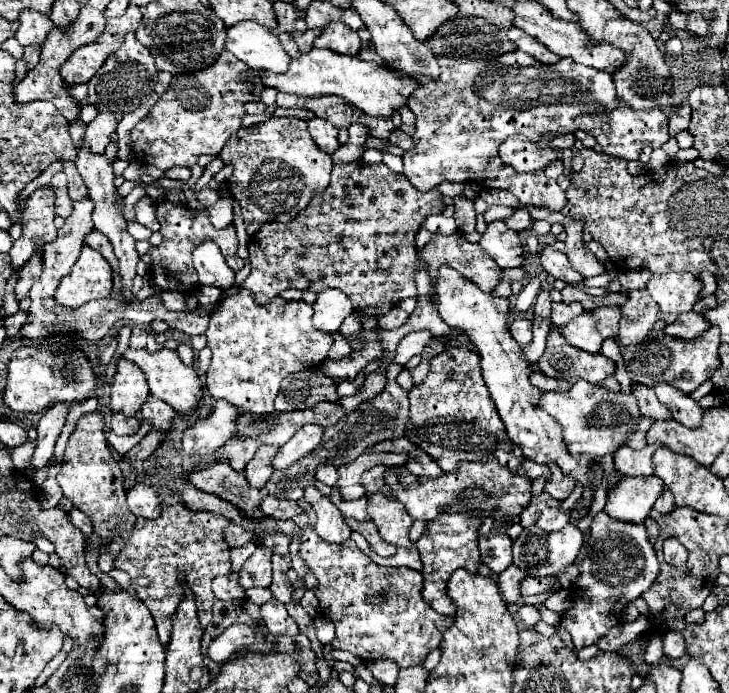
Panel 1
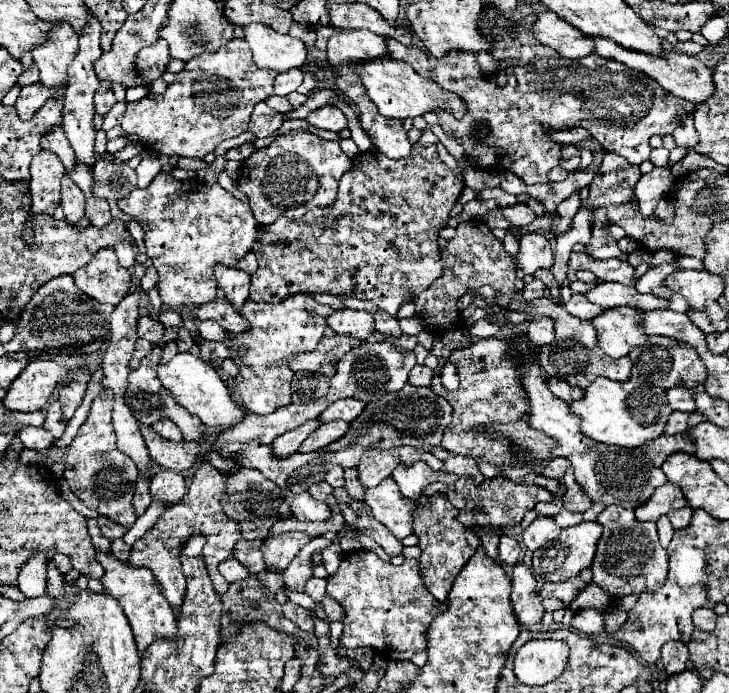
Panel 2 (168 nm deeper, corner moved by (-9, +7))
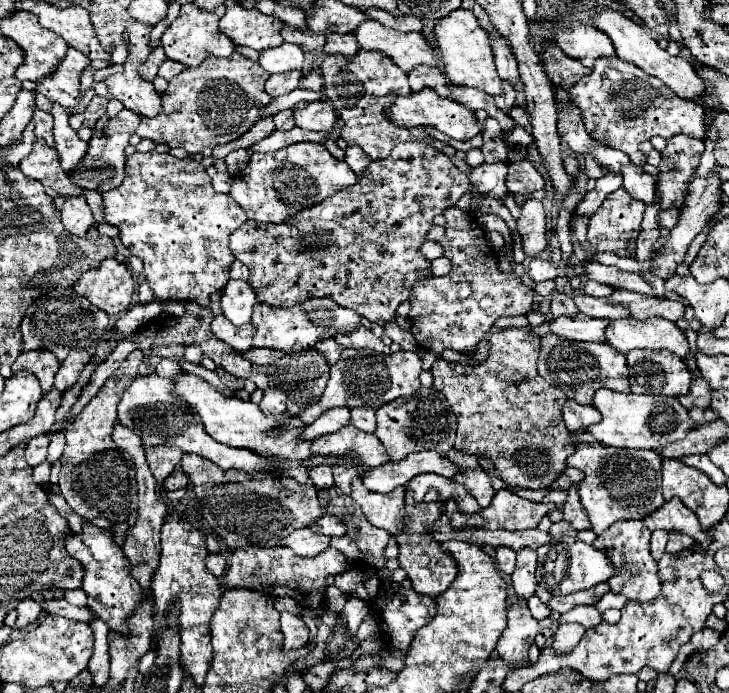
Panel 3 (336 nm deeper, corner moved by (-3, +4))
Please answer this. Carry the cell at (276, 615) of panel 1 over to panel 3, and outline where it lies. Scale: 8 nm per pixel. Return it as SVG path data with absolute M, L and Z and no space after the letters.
M282 612L280 614L280 624L282 624L282 634L284 634L284 648L286 650L298 650L308 644L310 632L304 620L292 612Z

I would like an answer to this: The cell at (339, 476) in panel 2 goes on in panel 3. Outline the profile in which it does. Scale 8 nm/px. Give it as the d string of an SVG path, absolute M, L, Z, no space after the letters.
M330 466L314 468L308 476L312 478L312 482L316 484L318 490L330 490L334 486L334 478L332 478L332 468Z

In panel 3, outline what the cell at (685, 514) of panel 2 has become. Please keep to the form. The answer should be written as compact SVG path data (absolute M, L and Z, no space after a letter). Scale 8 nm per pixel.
M672 532L670 538L668 538L668 546L666 546L666 552L668 554L678 554L686 548L690 548L694 544L694 540L688 536L688 534L682 534L682 532Z

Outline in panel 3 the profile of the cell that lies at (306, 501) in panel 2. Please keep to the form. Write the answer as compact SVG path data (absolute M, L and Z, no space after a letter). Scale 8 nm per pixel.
M332 514L320 516L318 520L314 520L314 522L310 524L310 528L312 528L314 532L326 534L326 536L344 536L344 534L346 534L344 524L342 524L336 516L332 516Z

